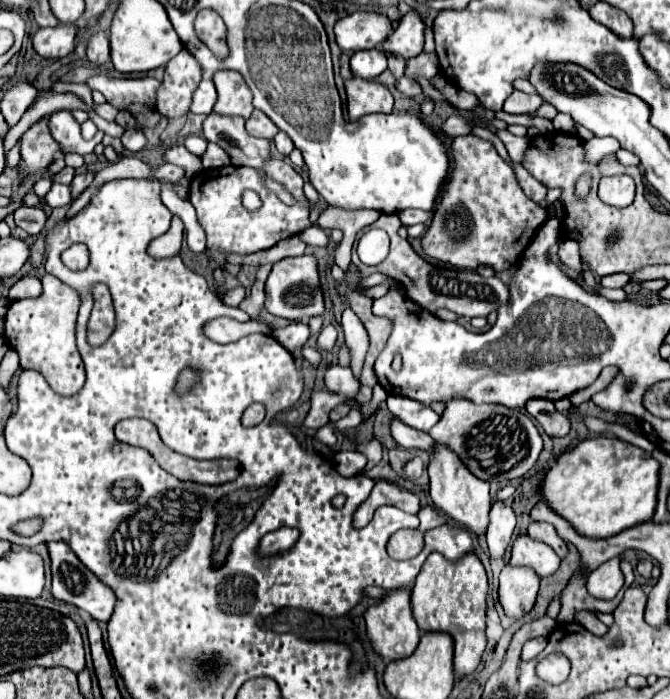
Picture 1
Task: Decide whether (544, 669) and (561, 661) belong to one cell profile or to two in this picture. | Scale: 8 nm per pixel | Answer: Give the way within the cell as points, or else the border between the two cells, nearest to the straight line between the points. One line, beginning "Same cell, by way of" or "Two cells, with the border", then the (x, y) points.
Same cell, by way of (553, 669)

